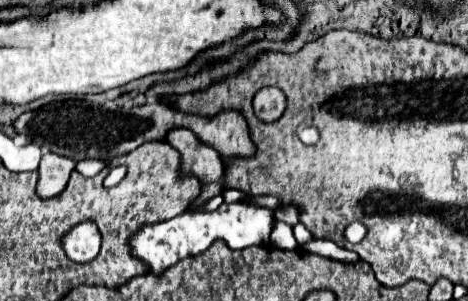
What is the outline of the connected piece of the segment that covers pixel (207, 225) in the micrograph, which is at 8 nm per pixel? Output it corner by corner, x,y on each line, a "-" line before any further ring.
223,203
215,211
207,211
207,213
205,211
203,213
181,213
177,217
169,219
169,221
155,223
155,225
145,225
141,231
137,231
131,237
131,249
133,249
133,255
137,259
143,259
151,267
151,273
163,273
165,269
173,267
181,259
195,257
195,255
207,251
217,239
225,241
231,249
245,249
245,247
251,247
251,245
269,245
271,227
273,227
273,211
271,209
253,207
253,205
247,205
247,203
231,203
231,205

